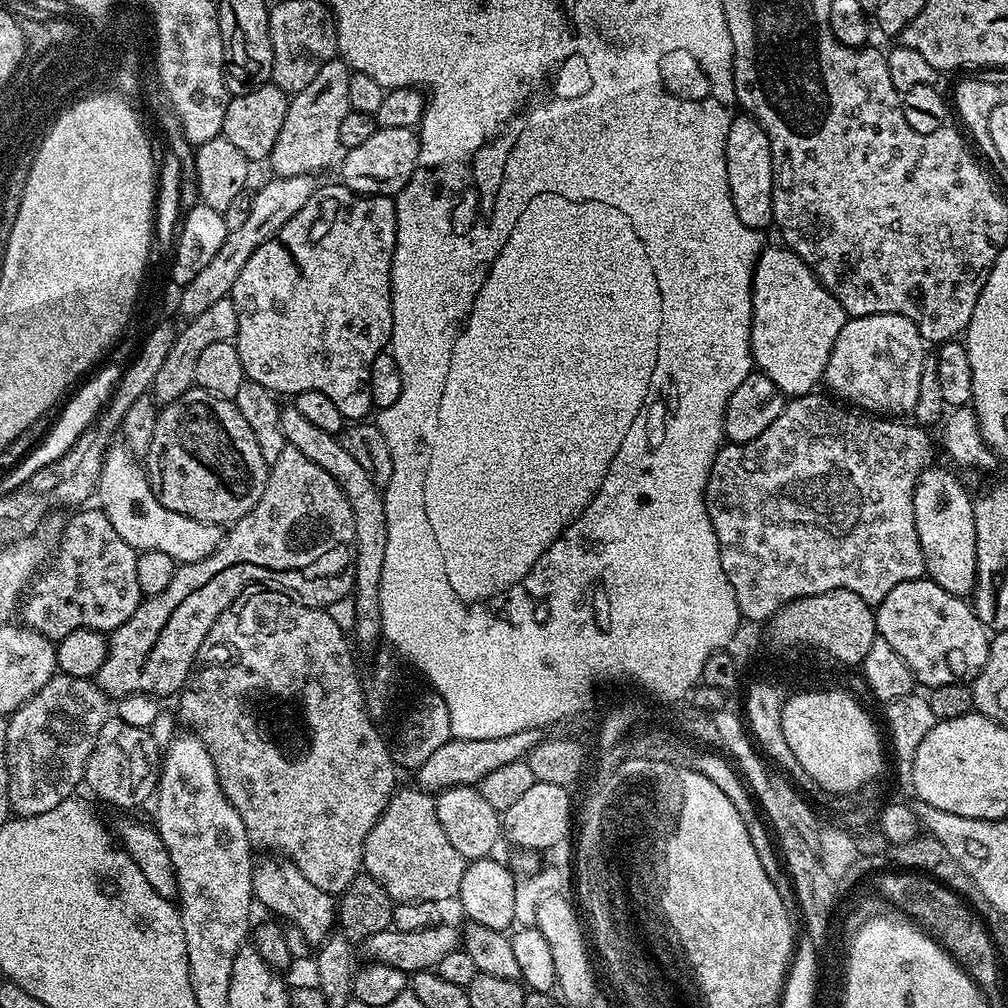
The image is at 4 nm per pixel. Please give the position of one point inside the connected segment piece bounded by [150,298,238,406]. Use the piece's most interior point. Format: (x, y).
(175, 377)

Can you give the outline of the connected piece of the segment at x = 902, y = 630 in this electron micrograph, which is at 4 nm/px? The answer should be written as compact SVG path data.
M921 578L910 582L898 582L898 586L894 586L894 590L890 590L890 594L886 594L886 598L882 598L882 602L875 605L874 611L879 639L894 646L902 662L910 666L913 681L917 685L925 684L925 689L959 684L969 678L975 678L988 660L990 632L976 616L976 609L965 597L942 590L942 586L938 586L933 580Z

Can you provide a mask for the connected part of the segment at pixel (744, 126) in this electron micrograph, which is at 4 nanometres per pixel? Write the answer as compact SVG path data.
M738 114L732 119L730 134L726 134L726 178L730 182L730 198L734 202L734 216L742 226L750 226L764 230L772 218L772 155L770 154L770 138L766 130L752 116Z

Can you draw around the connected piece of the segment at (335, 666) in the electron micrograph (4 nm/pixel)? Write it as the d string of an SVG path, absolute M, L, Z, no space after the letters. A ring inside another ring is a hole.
M271 590L267 595L257 596L254 599L254 602L248 604L247 608L244 609L243 619L240 622L268 622L268 626L262 626L262 628L268 628L268 630L258 630L260 626L256 624L256 630L250 628L250 636L246 636L246 640L242 638L240 640L240 646L234 650L222 650L226 652L228 656L236 656L236 660L232 660L230 664L224 664L224 668L214 668L214 670L208 670L206 667L204 673L201 673L200 677L197 677L196 684L192 685L191 691L188 692L188 695L179 693L178 702L180 703L180 712L178 711L179 719L182 721L183 727L184 724L189 733L194 734L197 738L200 739L206 746L206 750L210 754L210 758L214 762L216 767L216 773L218 774L218 782L222 786L222 790L226 794L226 798L234 806L234 810L238 810L238 814L242 818L242 822L246 826L246 834L248 839L252 841L253 845L257 849L265 848L265 853L268 854L279 854L281 857L287 858L292 861L292 864L298 868L306 876L306 879L309 880L314 886L318 886L318 890L326 890L327 892L333 894L339 894L346 890L346 886L350 886L350 882L354 882L354 878L358 875L361 875L362 865L364 862L364 843L366 838L370 834L370 830L374 826L374 822L378 822L378 818L386 810L386 806L390 802L393 792L396 791L398 787L398 781L396 781L396 772L398 773L398 765L395 760L392 759L392 748L390 744L387 744L386 741L380 737L380 732L378 729L372 725L373 717L370 715L366 707L366 688L365 685L360 685L360 676L356 673L356 664L352 661L352 648L353 645L350 643L349 637L346 635L344 637L344 632L340 629L340 624L331 616L331 611L325 610L324 608L311 608L305 604L300 603L299 600L293 598L291 595L285 594L280 590Z

